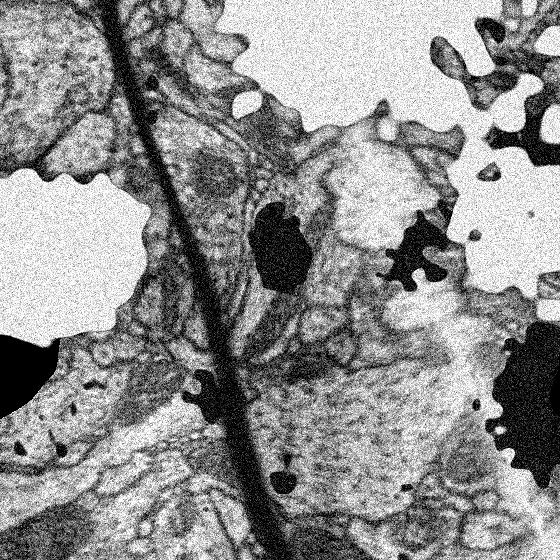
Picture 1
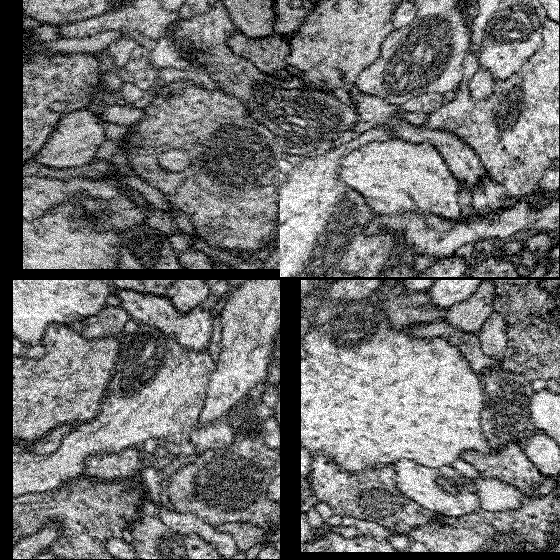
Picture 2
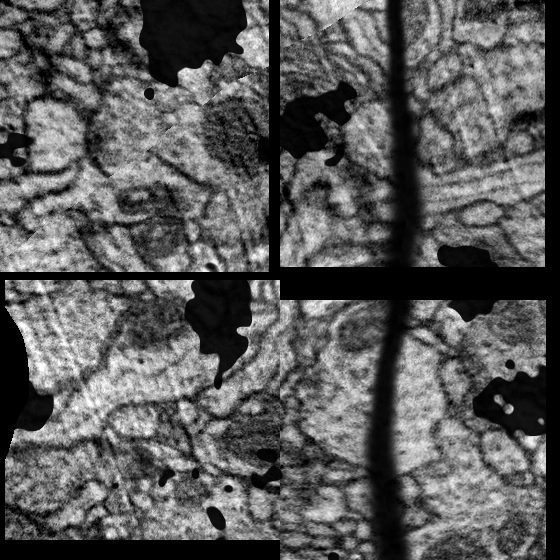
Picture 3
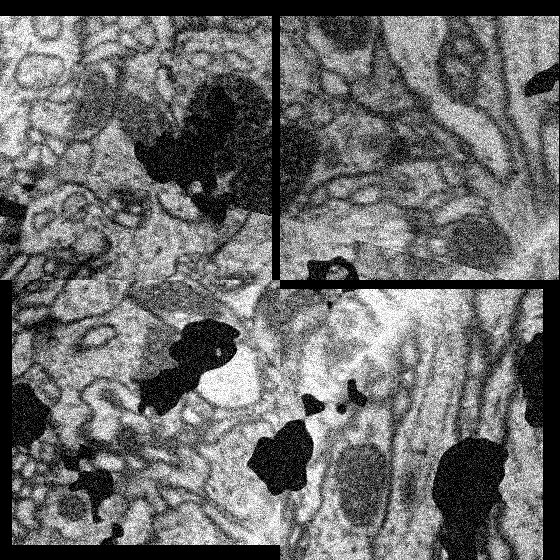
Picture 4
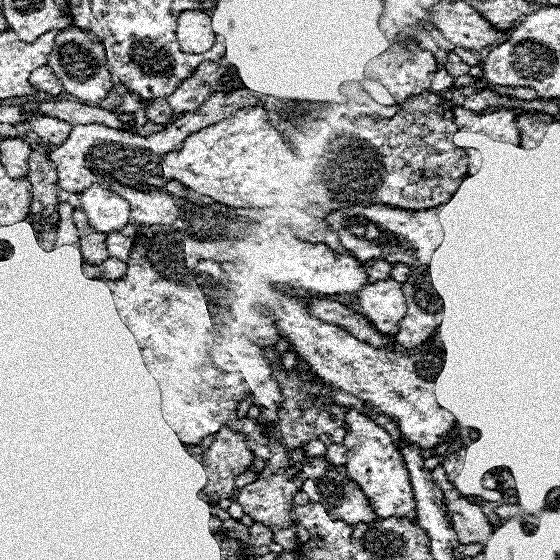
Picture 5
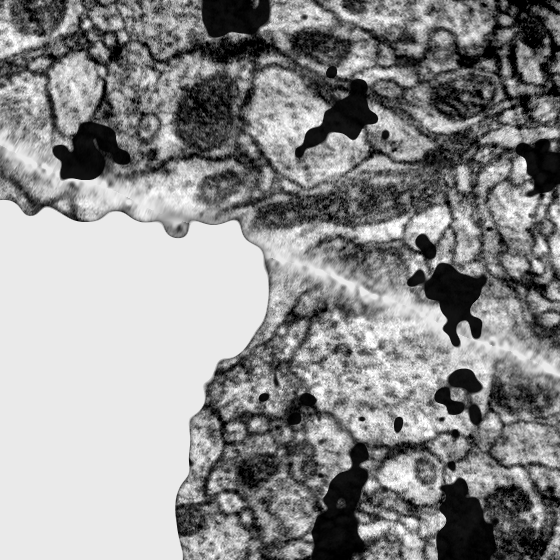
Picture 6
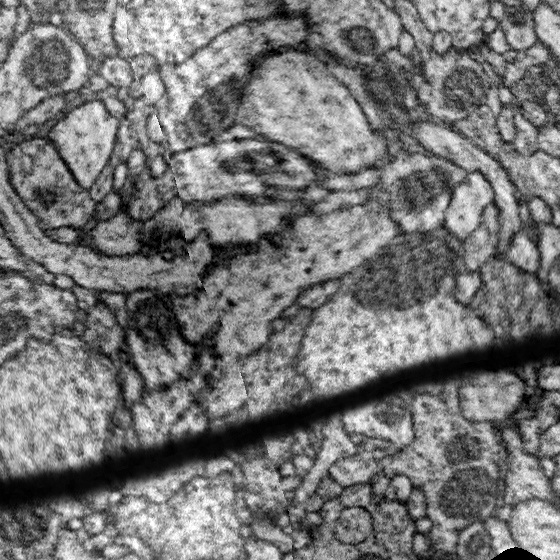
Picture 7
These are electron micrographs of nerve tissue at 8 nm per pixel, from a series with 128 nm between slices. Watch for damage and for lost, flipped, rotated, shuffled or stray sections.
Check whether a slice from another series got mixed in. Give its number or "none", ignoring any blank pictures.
4

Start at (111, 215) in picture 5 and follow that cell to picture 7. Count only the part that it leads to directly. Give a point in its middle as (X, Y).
(471, 199)

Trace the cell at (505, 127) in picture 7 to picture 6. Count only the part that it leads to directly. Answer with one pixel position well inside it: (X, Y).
(485, 155)

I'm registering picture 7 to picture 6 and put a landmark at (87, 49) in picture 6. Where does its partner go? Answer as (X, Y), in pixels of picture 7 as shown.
(95, 110)

